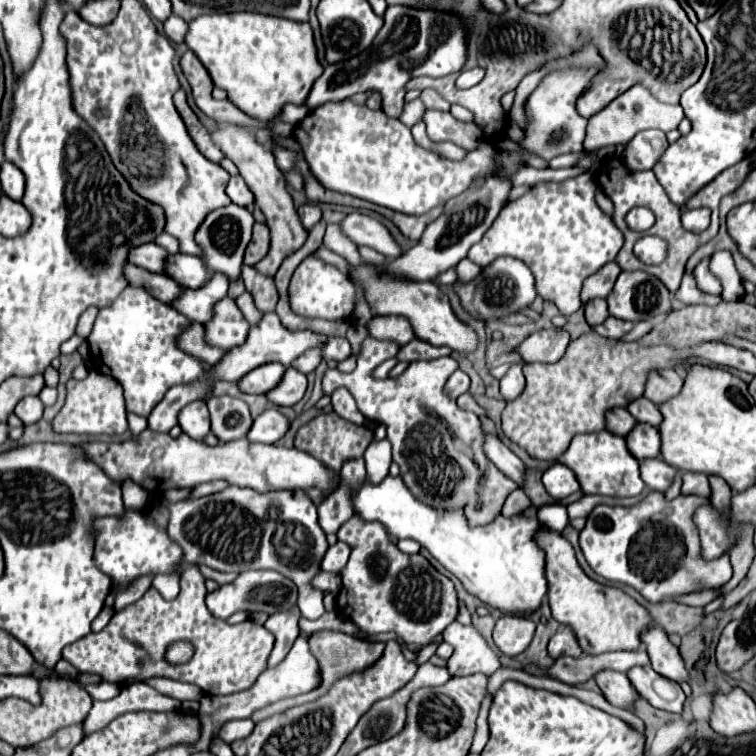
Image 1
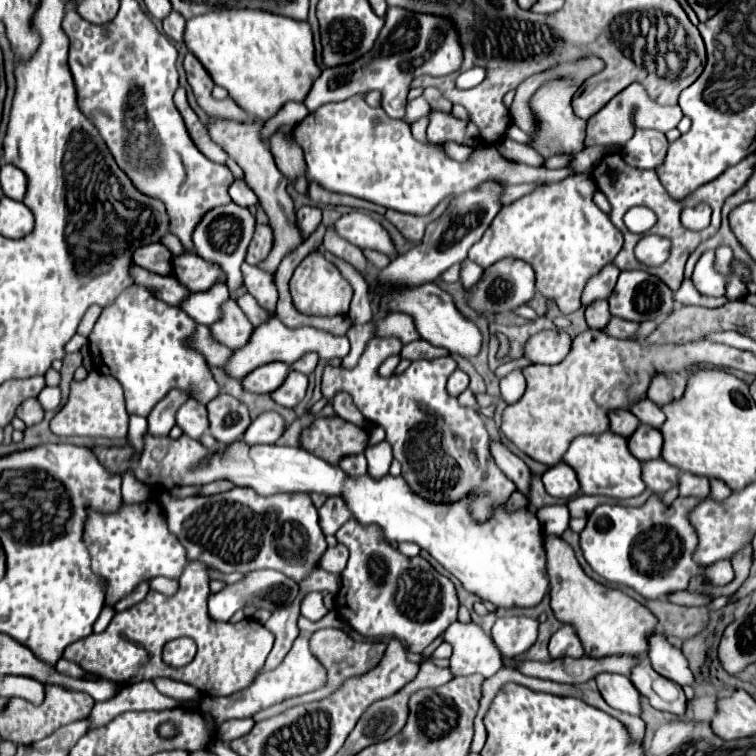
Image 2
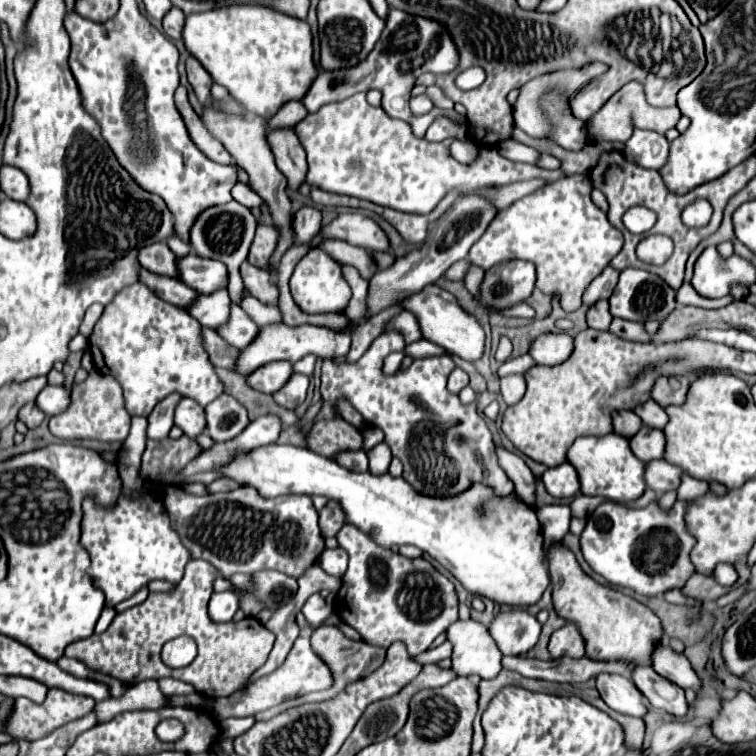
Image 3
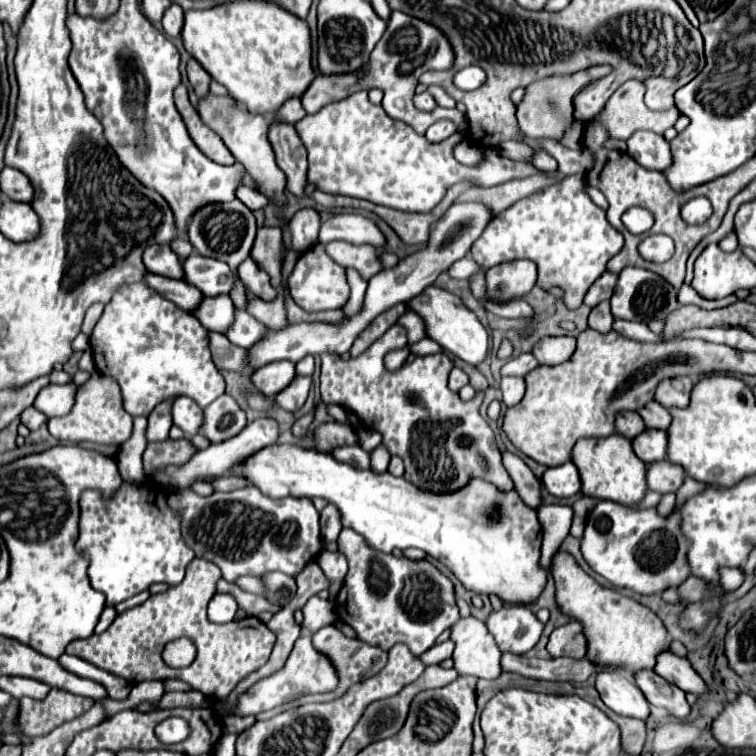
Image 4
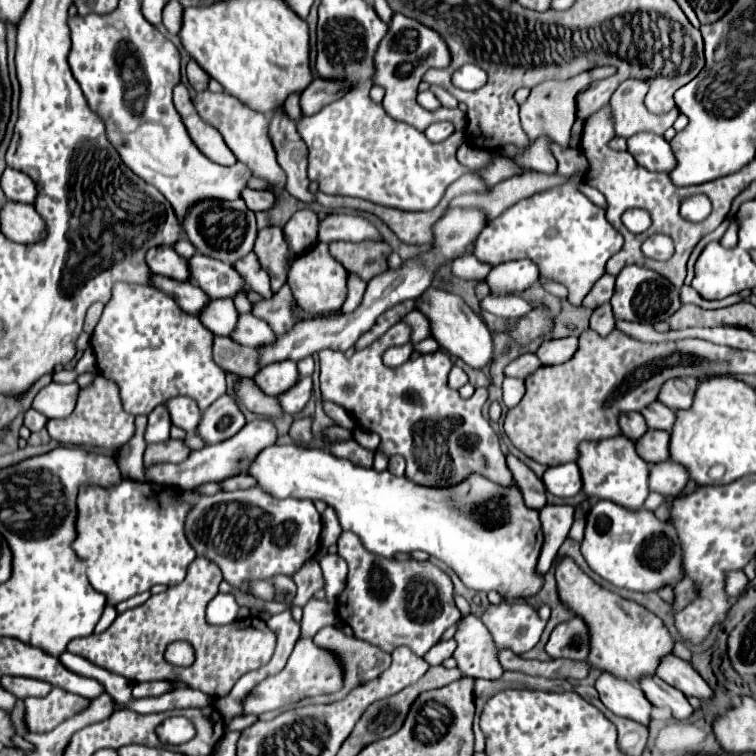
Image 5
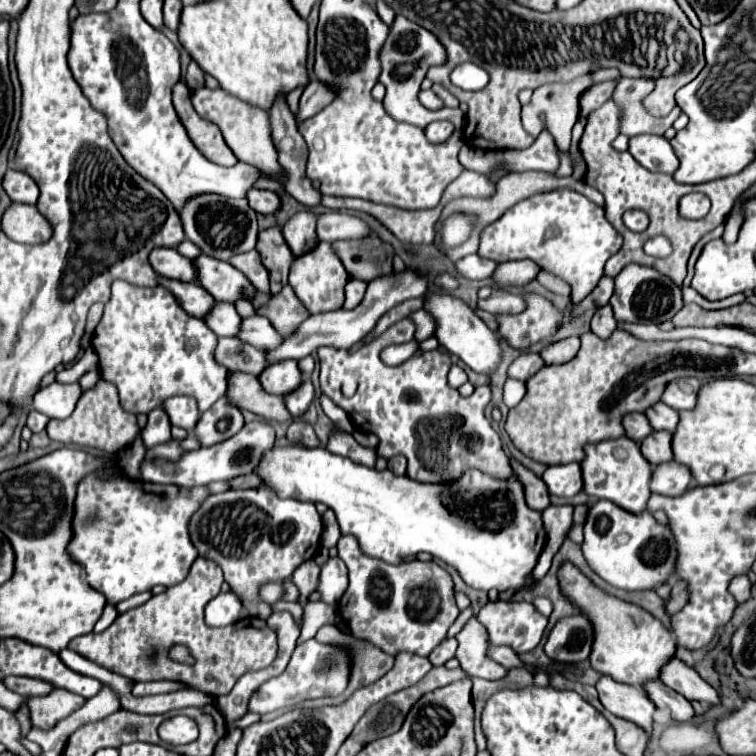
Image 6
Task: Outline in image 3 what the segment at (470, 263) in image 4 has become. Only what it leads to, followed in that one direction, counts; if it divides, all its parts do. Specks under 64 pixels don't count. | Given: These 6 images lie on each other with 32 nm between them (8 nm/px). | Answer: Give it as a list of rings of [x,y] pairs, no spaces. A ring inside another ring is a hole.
[[[464,258],[464,260],[456,262],[456,264],[452,264],[452,268],[448,268],[446,276],[448,276],[450,280],[464,280],[464,276],[466,276],[468,270],[470,270],[470,266],[472,266],[472,262],[470,262],[468,258]]]

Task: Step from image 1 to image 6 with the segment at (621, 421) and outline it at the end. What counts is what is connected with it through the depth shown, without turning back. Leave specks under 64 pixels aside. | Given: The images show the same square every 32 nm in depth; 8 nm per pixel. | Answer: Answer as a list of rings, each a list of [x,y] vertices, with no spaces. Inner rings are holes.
[[[632,412],[632,414],[624,416],[622,424],[626,428],[626,436],[638,444],[644,440],[644,436],[652,434],[652,426],[648,424],[648,418],[640,412]]]

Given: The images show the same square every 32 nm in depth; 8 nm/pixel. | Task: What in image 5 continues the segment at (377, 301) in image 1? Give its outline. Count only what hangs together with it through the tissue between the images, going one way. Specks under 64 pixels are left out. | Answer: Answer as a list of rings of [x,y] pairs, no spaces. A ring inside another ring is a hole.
[[[428,288],[424,292],[424,296],[418,298],[418,310],[428,314],[428,320],[432,326],[432,336],[438,340],[438,344],[446,352],[464,360],[474,370],[484,370],[484,368],[492,366],[494,356],[496,356],[492,332],[480,320],[480,316],[468,308],[468,304],[460,296],[440,290],[440,288]]]

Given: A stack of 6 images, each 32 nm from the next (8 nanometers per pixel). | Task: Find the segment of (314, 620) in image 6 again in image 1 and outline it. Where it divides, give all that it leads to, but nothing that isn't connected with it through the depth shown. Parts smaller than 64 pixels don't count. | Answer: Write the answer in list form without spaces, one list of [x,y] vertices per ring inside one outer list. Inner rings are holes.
[[[230,486],[218,494],[168,502],[162,498],[170,512],[168,534],[184,550],[186,564],[206,564],[220,572],[246,572],[270,568],[298,586],[300,613],[308,620],[318,620],[324,608],[324,593],[314,590],[308,582],[320,572],[320,560],[328,550],[326,536],[318,523],[314,502],[306,492],[280,490],[258,494],[252,488]]]

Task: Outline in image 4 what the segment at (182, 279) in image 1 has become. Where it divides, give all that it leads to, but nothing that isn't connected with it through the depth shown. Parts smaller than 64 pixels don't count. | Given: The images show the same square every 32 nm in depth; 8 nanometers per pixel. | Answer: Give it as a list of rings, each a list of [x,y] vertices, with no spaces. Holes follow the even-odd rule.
[[[192,252],[192,256],[184,260],[184,280],[200,288],[204,296],[220,296],[232,292],[236,274],[232,274],[228,264]]]

